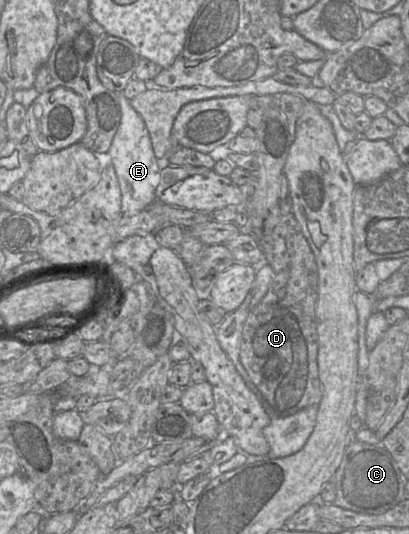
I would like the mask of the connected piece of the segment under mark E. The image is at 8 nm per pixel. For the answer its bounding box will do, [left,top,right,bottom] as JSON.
[108,93,162,216]

